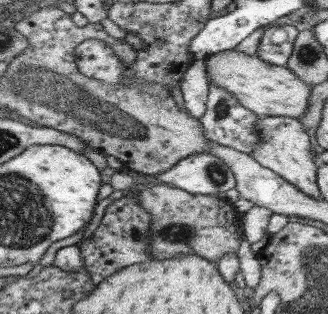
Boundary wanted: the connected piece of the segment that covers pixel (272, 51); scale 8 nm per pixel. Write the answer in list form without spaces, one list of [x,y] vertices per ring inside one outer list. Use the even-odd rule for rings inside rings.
[[[281,23],[276,27],[265,28],[257,56],[270,64],[287,67],[294,54],[299,32],[295,26]]]

